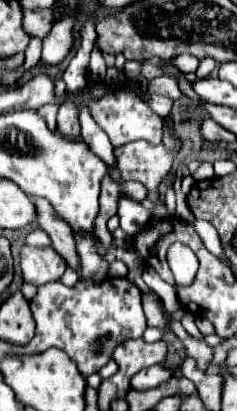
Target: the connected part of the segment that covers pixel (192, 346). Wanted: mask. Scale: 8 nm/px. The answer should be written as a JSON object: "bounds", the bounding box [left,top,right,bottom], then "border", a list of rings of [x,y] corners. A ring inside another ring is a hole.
{"bounds":[163,310,211,370],"border":[[[163,310],[163,314],[165,314],[165,318],[167,318],[167,322],[169,322],[171,330],[181,338],[181,342],[183,342],[183,346],[185,346],[187,356],[195,358],[197,368],[199,368],[199,370],[203,370],[205,366],[209,366],[209,362],[211,362],[211,348],[209,348],[207,344],[203,344],[203,342],[199,342],[199,340],[191,338],[191,336],[185,332],[185,328],[183,328],[177,320],[171,320],[171,316],[169,316],[165,310]]]}

